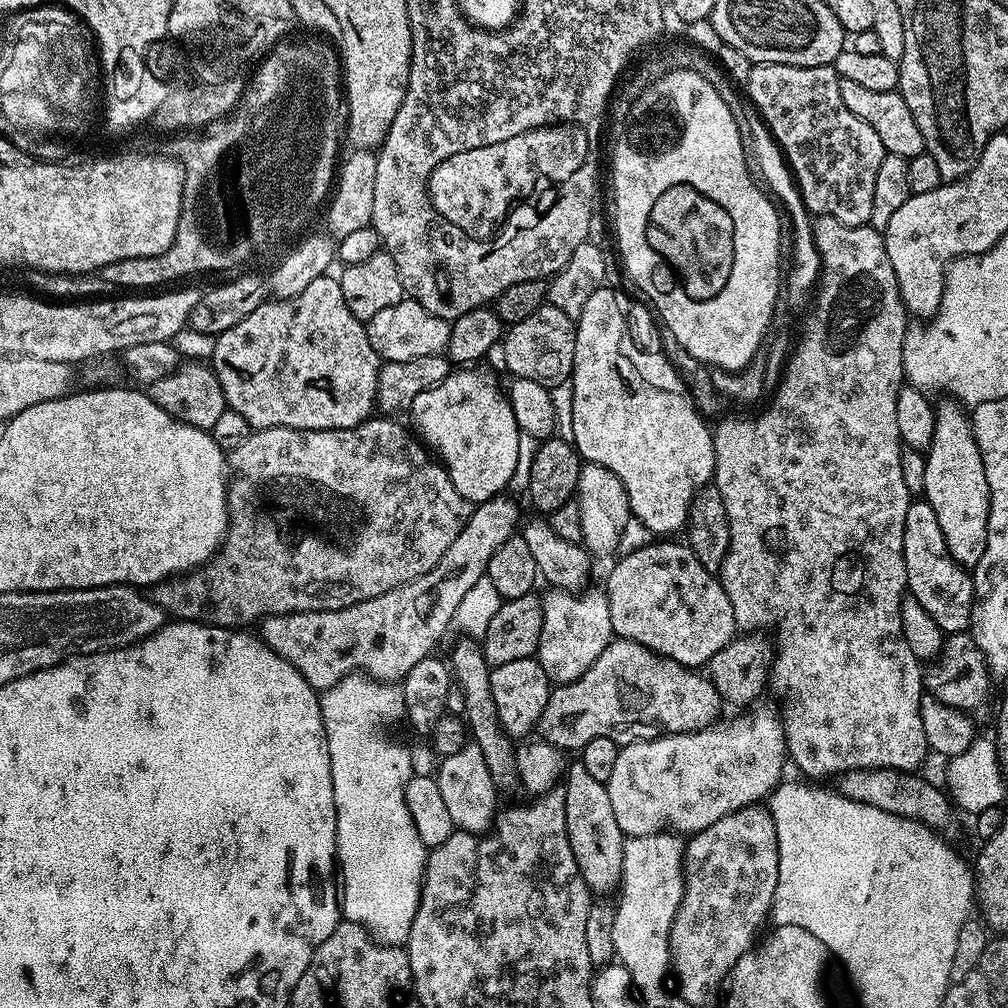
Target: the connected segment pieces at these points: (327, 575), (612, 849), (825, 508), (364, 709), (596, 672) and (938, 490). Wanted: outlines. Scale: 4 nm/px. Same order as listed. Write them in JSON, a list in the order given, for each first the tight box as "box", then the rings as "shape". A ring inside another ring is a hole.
[{"box":[150,418,474,628],"shape":[[[369,418],[363,424],[353,428],[331,428],[330,430],[261,428],[249,434],[226,456],[226,468],[230,473],[230,479],[226,484],[228,527],[216,555],[207,564],[202,564],[187,574],[180,574],[175,578],[168,578],[157,583],[151,589],[150,599],[158,607],[163,608],[169,617],[177,620],[195,620],[197,624],[218,624],[222,628],[240,628],[252,626],[248,625],[252,623],[255,625],[269,616],[288,616],[292,612],[325,612],[349,608],[358,602],[378,598],[429,572],[440,561],[442,554],[450,550],[450,542],[454,542],[462,526],[466,526],[474,505],[472,501],[462,498],[462,494],[458,494],[458,490],[454,488],[454,482],[448,477],[448,469],[443,463],[433,459],[429,449],[411,431],[408,433],[402,425],[395,424],[392,421],[395,419],[380,419],[384,420]]]},{"box":[562,762,624,894],"shape":[[[578,762],[567,765],[566,775],[562,780],[564,793],[564,809],[566,810],[566,830],[570,838],[570,850],[574,850],[574,862],[578,862],[578,870],[586,882],[588,891],[593,894],[612,892],[621,887],[624,878],[624,831],[614,818],[614,810],[610,806],[610,794],[607,784],[598,782],[586,771],[586,766]]]},{"box":[712,215,930,776],"shape":[[[817,215],[817,216],[816,216],[816,217],[815,217],[815,219],[813,219],[813,220],[812,220],[812,221],[811,221],[811,227],[812,227],[812,234],[813,234],[813,238],[814,238],[814,239],[815,239],[815,240],[816,240],[816,250],[817,250],[817,252],[818,252],[818,254],[819,254],[819,255],[820,255],[820,273],[819,273],[819,279],[818,279],[818,283],[817,283],[817,284],[816,284],[816,285],[815,285],[815,288],[814,288],[814,300],[815,300],[815,298],[816,298],[816,305],[814,305],[814,306],[813,306],[813,304],[812,304],[812,305],[811,305],[811,307],[809,307],[809,308],[808,308],[808,309],[807,309],[807,312],[808,312],[808,311],[809,311],[809,312],[808,312],[808,317],[806,317],[806,318],[805,318],[805,320],[804,320],[804,329],[802,329],[802,330],[801,330],[801,332],[800,332],[800,329],[799,329],[799,332],[798,332],[798,339],[797,339],[797,340],[796,340],[796,341],[795,341],[795,344],[794,344],[794,347],[793,347],[793,348],[792,348],[792,349],[791,349],[791,352],[790,352],[790,355],[789,355],[789,356],[788,356],[788,358],[787,358],[787,363],[786,363],[786,364],[785,364],[785,366],[784,366],[784,369],[783,369],[783,372],[782,372],[782,373],[781,373],[781,375],[780,375],[780,380],[779,380],[779,383],[778,383],[778,384],[777,384],[777,386],[776,386],[776,387],[775,387],[775,391],[774,391],[774,392],[772,392],[772,393],[771,393],[771,396],[770,396],[770,399],[769,399],[769,400],[768,400],[768,401],[767,401],[767,404],[768,404],[768,403],[769,403],[769,404],[768,404],[768,408],[764,408],[764,409],[762,409],[762,410],[761,410],[761,412],[760,412],[760,413],[758,413],[758,414],[757,414],[757,416],[728,416],[728,417],[726,417],[726,418],[725,418],[725,420],[724,420],[724,421],[722,421],[722,422],[721,422],[721,424],[720,424],[720,425],[718,425],[718,426],[717,426],[717,425],[715,425],[715,428],[714,428],[714,431],[713,431],[713,433],[712,433],[712,441],[713,441],[713,442],[714,442],[714,458],[715,458],[715,459],[716,459],[716,470],[715,470],[715,473],[714,473],[714,487],[716,487],[716,488],[717,488],[717,489],[718,489],[718,490],[719,490],[719,492],[720,492],[720,493],[721,493],[721,494],[722,494],[722,502],[726,502],[726,518],[727,518],[727,519],[728,519],[728,521],[729,521],[729,522],[730,522],[730,544],[729,544],[729,546],[728,546],[728,552],[727,552],[727,553],[726,553],[726,554],[725,554],[725,558],[724,558],[724,560],[723,560],[723,562],[721,562],[721,566],[720,566],[720,570],[719,570],[719,573],[718,573],[718,579],[719,579],[719,581],[720,581],[720,584],[721,584],[721,585],[722,585],[722,586],[723,586],[723,587],[724,587],[724,589],[725,589],[725,590],[726,590],[726,598],[730,598],[730,606],[734,606],[734,618],[735,618],[735,619],[736,619],[736,626],[737,626],[737,629],[739,629],[739,631],[740,631],[740,632],[741,632],[741,633],[744,633],[744,634],[752,634],[752,633],[748,633],[748,632],[760,632],[760,631],[762,631],[762,630],[763,630],[763,628],[772,628],[772,632],[773,632],[773,634],[774,634],[774,635],[776,635],[776,657],[774,657],[774,658],[773,658],[773,660],[770,660],[770,671],[769,671],[769,672],[768,672],[768,673],[767,673],[767,676],[766,676],[766,680],[767,680],[767,683],[768,683],[768,684],[769,684],[769,685],[770,685],[770,690],[771,690],[771,686],[772,686],[772,692],[773,692],[773,694],[774,694],[774,695],[776,695],[776,696],[777,696],[777,698],[778,698],[778,699],[780,699],[780,714],[778,714],[778,721],[779,721],[779,724],[780,724],[780,726],[781,726],[781,728],[782,728],[782,729],[783,729],[783,731],[784,731],[784,746],[785,746],[785,749],[786,749],[786,756],[787,756],[787,759],[788,759],[788,760],[789,760],[789,761],[791,761],[791,760],[793,760],[793,762],[794,762],[794,763],[796,763],[796,764],[797,764],[797,766],[798,766],[798,767],[800,767],[800,768],[801,768],[801,770],[802,770],[802,771],[804,771],[804,772],[805,772],[805,774],[806,774],[806,775],[808,775],[808,776],[824,776],[824,775],[826,775],[826,774],[832,774],[832,773],[833,773],[833,775],[835,775],[835,774],[839,774],[839,773],[841,773],[841,772],[843,772],[843,771],[844,771],[844,770],[846,770],[846,769],[848,769],[848,768],[896,768],[896,769],[898,769],[898,771],[900,771],[900,772],[912,772],[912,771],[913,771],[913,770],[916,770],[916,769],[919,769],[919,768],[916,768],[916,767],[918,767],[918,766],[919,766],[919,764],[920,764],[920,763],[922,763],[922,762],[923,762],[923,760],[924,760],[924,755],[926,755],[926,754],[927,754],[927,755],[929,755],[929,752],[930,752],[930,749],[929,749],[929,746],[928,746],[928,739],[927,739],[927,738],[926,738],[926,730],[925,730],[925,729],[924,729],[924,727],[923,727],[923,726],[922,726],[922,714],[921,714],[921,713],[920,713],[920,705],[921,705],[921,703],[922,703],[922,697],[920,697],[920,695],[922,695],[922,694],[923,694],[923,695],[925,695],[925,692],[926,692],[926,684],[925,684],[925,681],[924,681],[924,680],[923,680],[923,679],[922,679],[922,672],[921,672],[921,676],[920,676],[920,664],[921,664],[921,661],[920,661],[920,660],[919,660],[919,659],[918,659],[918,657],[917,657],[917,656],[916,656],[916,655],[915,655],[915,654],[914,654],[914,653],[912,653],[912,651],[911,651],[911,650],[910,650],[910,642],[906,642],[906,641],[905,641],[905,640],[904,640],[904,635],[903,635],[903,634],[902,634],[902,616],[901,616],[901,614],[900,614],[900,599],[901,599],[901,597],[902,597],[902,596],[903,596],[903,595],[905,595],[905,592],[906,592],[906,589],[907,589],[907,587],[908,587],[908,579],[907,579],[907,578],[906,578],[906,562],[905,562],[905,561],[904,561],[904,547],[903,547],[903,546],[902,546],[902,538],[903,538],[903,537],[904,537],[904,531],[905,531],[905,530],[906,530],[906,510],[907,510],[907,509],[908,509],[908,506],[909,506],[909,503],[910,503],[910,493],[909,493],[909,491],[908,491],[908,487],[907,487],[907,486],[906,486],[906,482],[905,482],[905,481],[904,481],[904,479],[903,479],[903,478],[902,478],[902,458],[901,458],[901,457],[900,457],[900,453],[901,453],[901,451],[902,451],[902,441],[901,441],[901,438],[900,438],[900,435],[899,435],[899,434],[898,434],[898,398],[899,398],[899,394],[900,394],[900,389],[901,389],[901,388],[903,388],[903,387],[905,387],[905,384],[906,384],[906,377],[905,377],[905,375],[904,375],[904,335],[906,335],[906,334],[907,334],[907,333],[908,333],[908,330],[909,330],[909,327],[910,327],[910,313],[909,313],[909,311],[908,311],[908,309],[907,309],[907,308],[905,308],[905,306],[904,306],[904,300],[903,300],[903,299],[902,299],[902,298],[901,298],[901,296],[900,296],[900,286],[899,286],[899,284],[898,284],[898,278],[897,278],[897,277],[896,277],[896,274],[895,274],[895,272],[894,272],[894,266],[892,266],[892,265],[891,265],[891,264],[890,264],[890,254],[888,254],[888,253],[887,253],[887,252],[886,252],[886,246],[885,246],[885,245],[884,245],[884,238],[883,238],[883,235],[881,235],[881,233],[880,233],[880,232],[879,232],[879,231],[877,231],[877,229],[875,229],[875,228],[873,228],[873,227],[871,227],[871,226],[861,226],[861,227],[858,227],[858,228],[851,228],[851,227],[850,227],[850,226],[846,226],[846,225],[845,225],[845,224],[843,224],[843,223],[842,223],[842,222],[838,222],[838,218],[834,218],[834,217],[833,217],[833,216],[819,216],[819,215]]]},{"box":[320,674,429,946],"shape":[[[345,674],[336,684],[323,689],[320,709],[324,733],[328,735],[330,770],[334,778],[336,859],[342,881],[343,919],[361,924],[384,946],[403,945],[416,920],[429,854],[408,809],[408,783],[414,775],[412,756],[406,745],[391,740],[384,733],[391,724],[405,719],[404,693],[395,683],[381,682],[368,674]]]},{"box":[538,638,721,750],"shape":[[[614,638],[598,654],[594,666],[586,670],[577,680],[569,684],[553,687],[548,694],[548,701],[538,719],[539,735],[561,750],[579,750],[593,738],[614,738],[618,745],[633,744],[639,740],[654,740],[657,736],[681,735],[683,732],[708,730],[719,714],[721,705],[714,686],[699,671],[674,666],[672,661],[657,652],[651,652],[633,640]]]},{"box":[923,419,990,570],"shape":[[[941,419],[936,426],[936,436],[924,462],[923,499],[938,517],[942,538],[946,538],[946,550],[954,562],[965,570],[975,569],[986,550],[986,534],[990,518],[990,486],[986,482],[986,470],[972,438],[969,425],[960,420]]]}]

